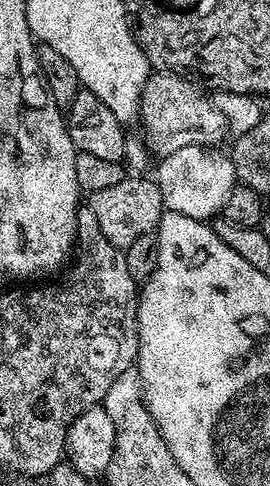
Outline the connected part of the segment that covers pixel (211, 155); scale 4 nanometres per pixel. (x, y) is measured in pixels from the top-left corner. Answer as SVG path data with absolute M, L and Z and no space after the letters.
M185 146L162 157L158 164L155 179L166 211L184 214L196 220L208 221L222 213L231 190L236 188L239 182L232 157L215 148Z

